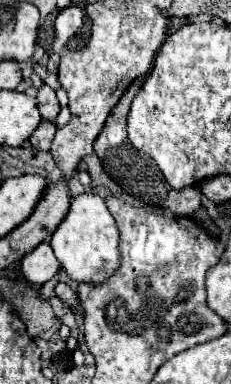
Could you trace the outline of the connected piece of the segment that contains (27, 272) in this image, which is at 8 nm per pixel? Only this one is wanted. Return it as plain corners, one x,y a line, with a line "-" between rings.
40,243
34,251
24,255
20,263
20,273
30,285
44,285
50,281
60,269
58,259
52,253
52,247
48,243

